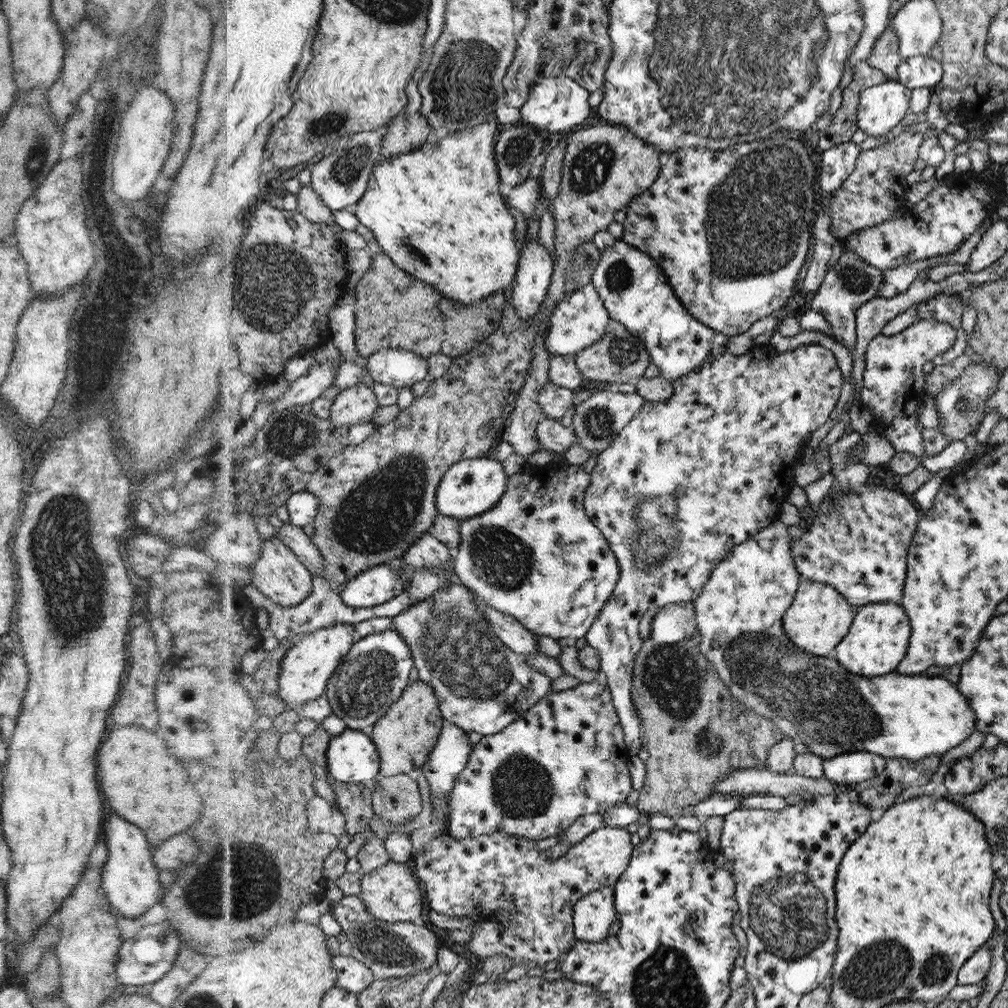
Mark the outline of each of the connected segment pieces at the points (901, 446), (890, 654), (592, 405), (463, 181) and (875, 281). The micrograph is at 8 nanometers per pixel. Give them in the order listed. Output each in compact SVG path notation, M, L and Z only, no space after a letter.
M917 320L899 334L874 337L866 347L863 359L861 403L875 415L872 431L880 433L896 452L910 453L916 458L925 454L924 428L916 414L923 402L924 372L922 364L948 351L957 339L957 330L950 324L932 320Z
M896 602L866 603L858 607L849 634L837 644L834 659L846 671L872 680L897 671L898 664L905 658L912 638L912 625L908 614Z
M607 389L593 393L587 400L580 402L574 409L571 428L576 433L580 446L590 451L603 451L620 434L634 415L641 410L646 400L638 393L621 393L617 389Z
M492 117L491 120L487 120L478 126L473 126L468 130L457 130L454 136L447 136L444 140L427 142L422 148L410 154L382 160L372 175L368 192L362 198L362 201L357 204L358 210L356 214L361 223L373 231L375 239L384 248L384 252L396 261L398 267L428 284L433 284L442 294L446 294L447 298L457 300L462 304L476 303L480 299L501 290L509 292L512 282L515 282L514 274L517 274L518 248L516 248L516 236L514 236L514 230L516 230L514 228L514 218L512 218L508 206L504 204L504 200L502 200L502 196L498 192L498 175L500 173L497 169L497 161L494 160L494 154L492 154L494 152L496 123L499 124L496 117Z
M846 251L838 263L825 274L822 284L816 289L808 304L810 310L816 310L826 318L831 325L831 336L840 345L854 352L854 356L857 347L857 308L879 296L882 273L882 270L866 265L866 261L862 261L862 257L858 257L854 251Z

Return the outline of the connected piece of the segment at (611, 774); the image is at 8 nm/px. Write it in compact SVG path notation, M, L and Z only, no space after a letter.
M596 679L562 692L552 691L505 731L484 736L474 746L469 767L453 790L449 833L460 838L508 833L536 841L557 836L580 816L602 814L626 801L633 789L627 765L630 758L608 682L602 685Z

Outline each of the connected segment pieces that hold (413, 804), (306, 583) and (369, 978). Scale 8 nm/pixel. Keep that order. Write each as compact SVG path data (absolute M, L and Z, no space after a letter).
M414 774L378 777L373 803L380 818L403 825L424 812L424 796Z
M280 536L264 541L261 559L252 567L252 571L255 574L253 584L257 586L259 594L286 608L304 603L315 585L313 572Z
M336 956L333 965L338 973L337 986L350 989L353 993L364 992L378 978L364 961L357 958Z

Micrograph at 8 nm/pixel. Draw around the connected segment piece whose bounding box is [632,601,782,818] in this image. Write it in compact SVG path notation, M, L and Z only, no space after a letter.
M693 601L672 603L656 610L651 621L651 633L643 640L634 661L632 705L640 717L642 747L648 749L645 781L639 791L638 809L646 813L661 813L677 818L682 809L698 805L715 792L715 786L731 772L741 768L763 767L774 744L782 739L781 732L768 718L751 713L742 702L730 702L730 692L718 676L714 664L698 650L696 610Z

